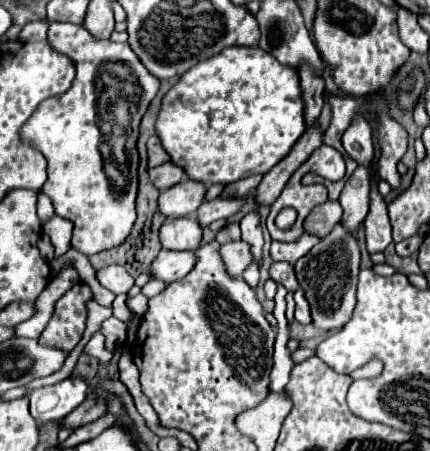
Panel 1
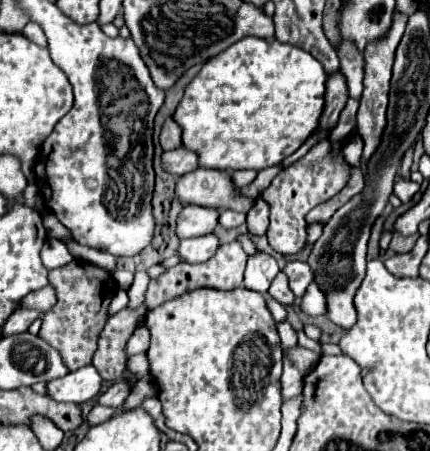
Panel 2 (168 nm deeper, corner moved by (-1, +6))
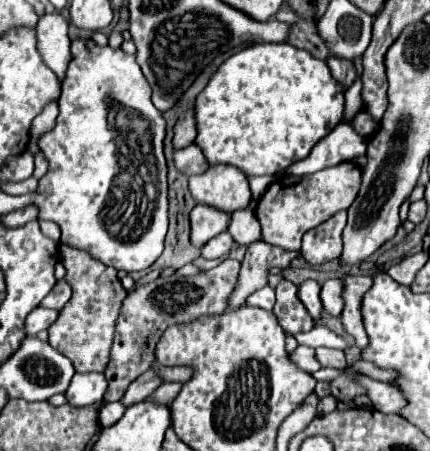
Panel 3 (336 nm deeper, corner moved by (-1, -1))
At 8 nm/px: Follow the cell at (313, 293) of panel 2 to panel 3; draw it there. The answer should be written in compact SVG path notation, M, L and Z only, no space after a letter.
M326 280L320 292L324 310L332 316L340 316L342 308L344 308L344 300L342 300L342 292L344 292L344 284L342 280Z

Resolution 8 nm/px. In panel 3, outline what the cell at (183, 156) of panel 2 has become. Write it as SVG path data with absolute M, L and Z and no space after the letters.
M190 144L182 150L176 150L174 152L174 162L176 162L176 168L180 172L184 172L186 176L194 176L194 174L202 174L208 170L208 160L206 156L202 154L202 150L196 146L196 144Z

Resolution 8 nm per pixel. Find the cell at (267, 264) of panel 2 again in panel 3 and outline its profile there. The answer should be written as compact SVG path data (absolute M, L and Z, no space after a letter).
M266 286L258 292L254 292L254 296L250 296L250 300L246 304L254 306L254 308L262 308L262 310L272 310L272 306L274 306L274 288Z

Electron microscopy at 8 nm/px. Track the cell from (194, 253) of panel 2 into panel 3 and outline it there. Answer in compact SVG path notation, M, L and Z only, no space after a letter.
M222 232L202 248L202 256L208 258L208 260L214 260L214 258L220 258L220 256L228 254L232 246L234 246L234 238L228 232Z

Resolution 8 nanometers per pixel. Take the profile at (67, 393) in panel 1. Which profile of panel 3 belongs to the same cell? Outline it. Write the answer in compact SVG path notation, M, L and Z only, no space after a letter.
M74 374L68 390L66 390L66 398L68 404L72 406L90 406L94 402L100 402L104 392L106 392L108 380L104 378L104 374Z

